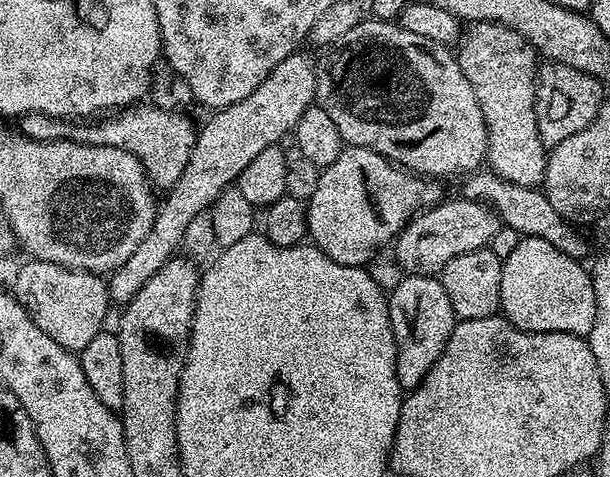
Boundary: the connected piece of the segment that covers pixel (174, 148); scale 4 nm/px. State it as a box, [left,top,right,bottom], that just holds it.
[20,103,196,191]

